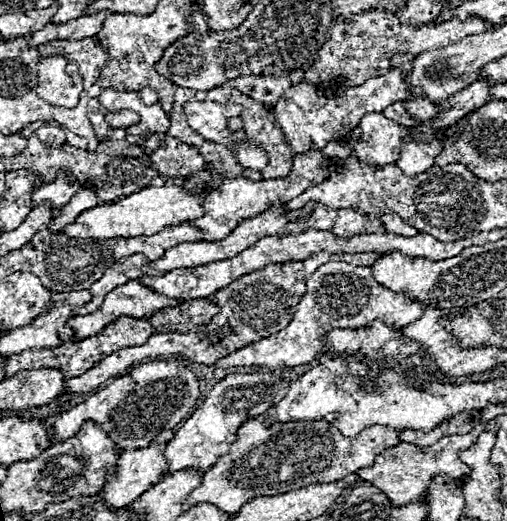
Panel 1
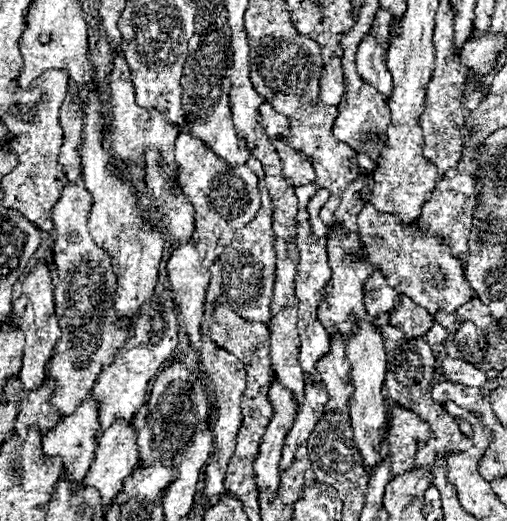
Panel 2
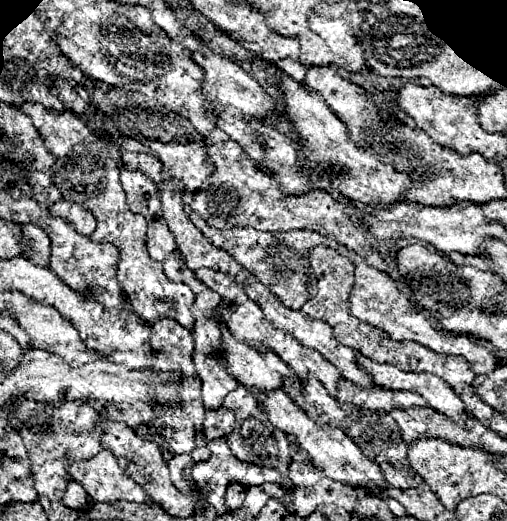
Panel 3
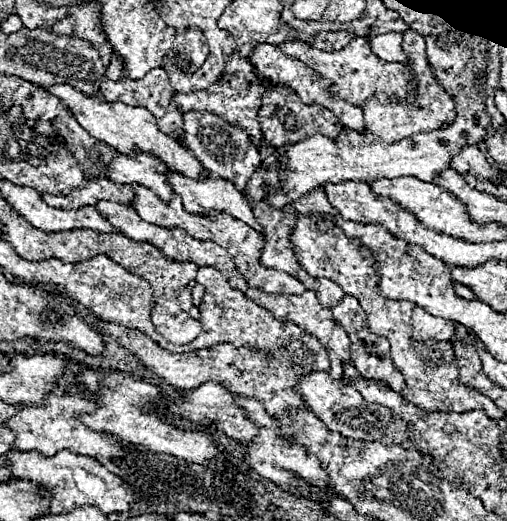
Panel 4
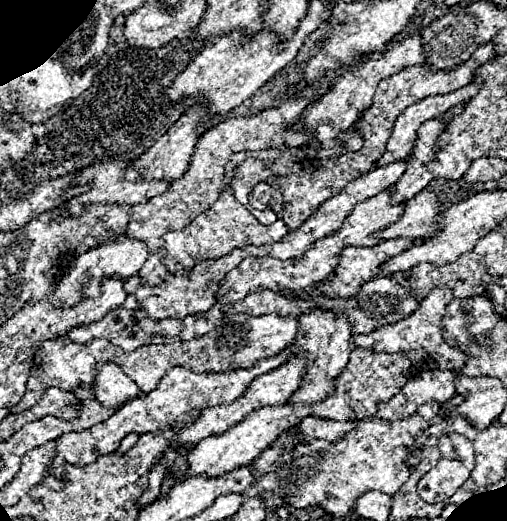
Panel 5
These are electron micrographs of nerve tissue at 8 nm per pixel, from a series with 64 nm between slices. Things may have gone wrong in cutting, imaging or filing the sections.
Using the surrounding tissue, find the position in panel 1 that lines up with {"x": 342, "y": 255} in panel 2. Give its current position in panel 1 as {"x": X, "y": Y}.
{"x": 252, "y": 201}

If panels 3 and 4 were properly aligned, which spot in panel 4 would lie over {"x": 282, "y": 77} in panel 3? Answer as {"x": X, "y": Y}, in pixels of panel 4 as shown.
{"x": 258, "y": 494}

